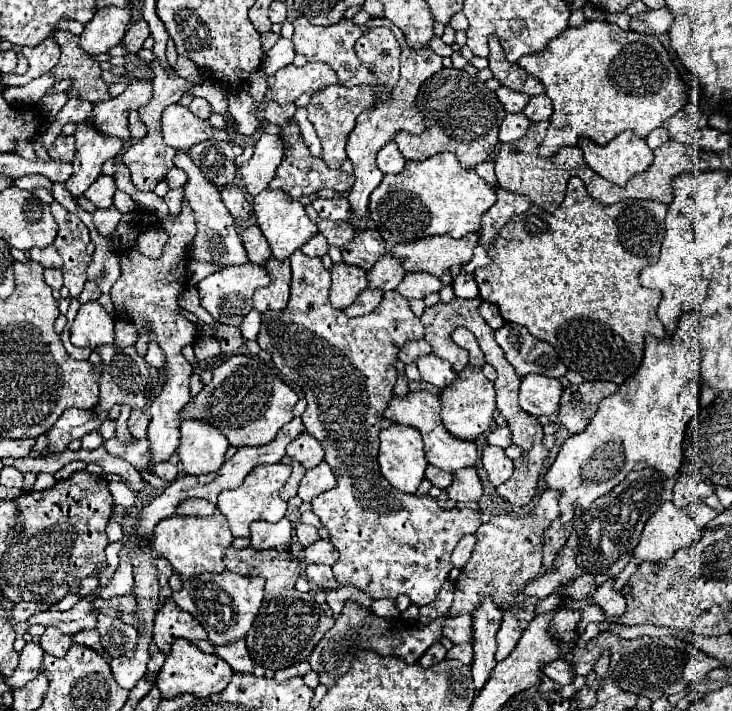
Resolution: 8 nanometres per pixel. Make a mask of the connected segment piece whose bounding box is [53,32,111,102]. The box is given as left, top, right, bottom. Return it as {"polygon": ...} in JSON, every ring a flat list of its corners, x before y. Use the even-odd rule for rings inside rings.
{"polygon":[[57,32,55,40,61,46,61,58,53,72,57,80,73,80,73,88,69,88,67,94,81,96,89,102,109,100,111,96,107,92,107,84,101,78,99,62,79,48,79,38,71,32]]}

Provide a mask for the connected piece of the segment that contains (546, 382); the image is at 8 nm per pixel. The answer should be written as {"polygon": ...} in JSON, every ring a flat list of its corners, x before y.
{"polygon":[[529,374,519,386,519,404,531,416,551,416,559,408,563,386,557,378,547,378,541,374]]}

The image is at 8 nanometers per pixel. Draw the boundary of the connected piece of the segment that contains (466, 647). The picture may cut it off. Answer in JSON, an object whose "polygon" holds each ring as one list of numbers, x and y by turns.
{"polygon":[[470,643,455,644,446,654,446,659,456,659,465,665,471,665,474,658,474,652]]}

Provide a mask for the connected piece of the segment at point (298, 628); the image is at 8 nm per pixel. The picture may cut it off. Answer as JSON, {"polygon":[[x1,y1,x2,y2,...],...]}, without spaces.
{"polygon":[[233,546,225,552,223,562,227,570,237,574,261,574,265,578,263,608,255,618,253,628,245,636,249,654,255,664,271,670,281,670,297,662,305,662,321,636,333,626,333,618,325,614,321,604,311,594,303,594,295,588,295,580,301,574,301,564,291,552,277,550,235,550]]}

